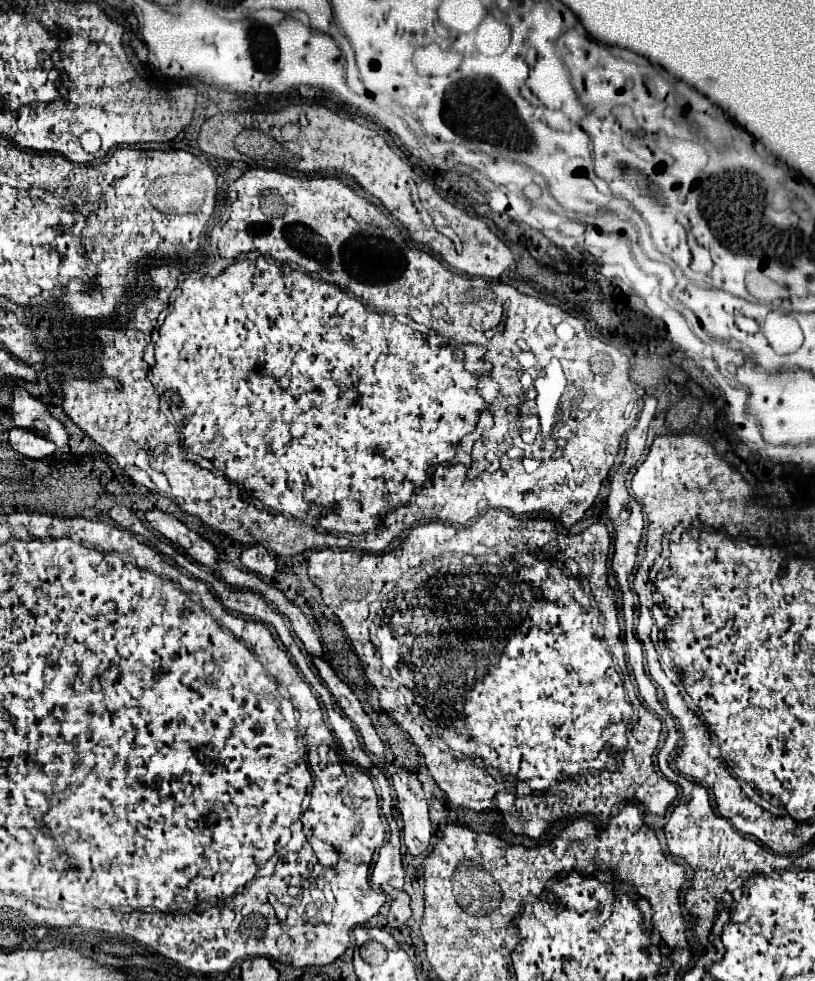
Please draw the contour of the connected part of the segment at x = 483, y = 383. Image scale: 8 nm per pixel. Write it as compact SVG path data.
M480 375L480 387L478 387L484 399L496 399L498 397L498 383L494 379L490 379L488 375Z

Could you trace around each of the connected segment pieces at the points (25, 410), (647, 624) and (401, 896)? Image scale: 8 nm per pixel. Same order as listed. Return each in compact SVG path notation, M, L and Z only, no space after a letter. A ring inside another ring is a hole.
M18 385L12 387L12 419L18 427L32 429L36 435L50 439L60 449L68 445L68 433L64 425L50 415L42 401Z
M642 607L642 613L640 613L640 619L638 619L638 635L640 635L640 639L650 639L648 637L648 631L646 629L650 629L652 627L652 617L650 617L650 611L646 609L646 607Z
M388 887L390 895L390 913L388 913L388 925L390 927L402 927L406 919L412 915L410 911L410 897L404 891L398 891L394 887Z

